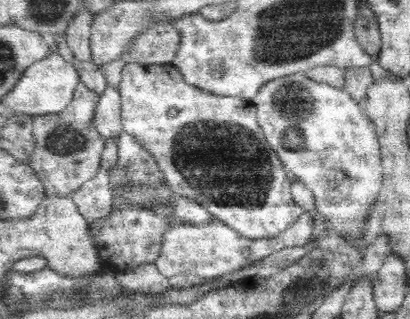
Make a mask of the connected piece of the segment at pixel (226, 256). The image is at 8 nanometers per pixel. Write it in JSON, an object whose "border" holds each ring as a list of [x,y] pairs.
{"border":[[[307,211],[287,230],[273,238],[253,240],[240,236],[235,230],[229,228],[223,222],[214,220],[209,225],[193,225],[182,223],[172,227],[163,238],[161,254],[157,257],[156,268],[167,279],[176,275],[191,275],[204,277],[205,279],[217,279],[224,275],[245,269],[253,262],[261,261],[277,251],[304,246],[310,242],[314,228],[314,215]]]}

